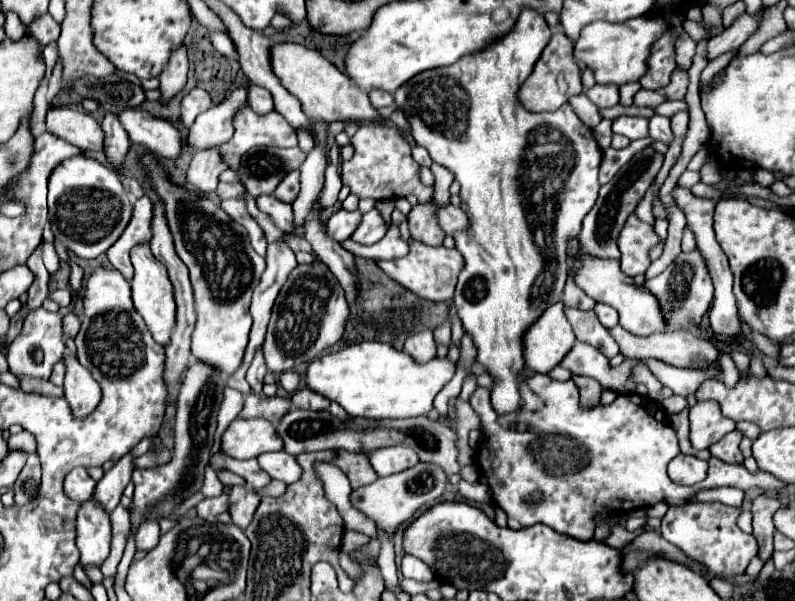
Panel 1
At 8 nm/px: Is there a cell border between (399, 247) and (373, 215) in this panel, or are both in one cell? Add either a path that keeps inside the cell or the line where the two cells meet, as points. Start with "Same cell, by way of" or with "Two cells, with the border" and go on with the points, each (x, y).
Two cells, with the border (351, 237), (353, 241), (359, 242), (360, 244), (372, 245), (382, 240), (382, 238), (384, 238), (386, 232), (388, 232), (390, 224)

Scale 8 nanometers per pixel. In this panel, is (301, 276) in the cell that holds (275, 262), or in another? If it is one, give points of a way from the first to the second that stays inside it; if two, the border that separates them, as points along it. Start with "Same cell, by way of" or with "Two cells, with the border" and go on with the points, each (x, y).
Two cells, with the border (262, 346), (265, 342), (267, 325), (271, 318), (274, 302), (297, 264)

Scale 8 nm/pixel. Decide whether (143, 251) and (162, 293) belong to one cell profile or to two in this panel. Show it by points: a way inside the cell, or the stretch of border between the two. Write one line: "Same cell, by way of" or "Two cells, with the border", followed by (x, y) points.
Same cell, by way of (153, 273)

